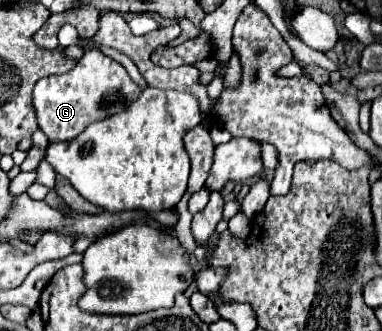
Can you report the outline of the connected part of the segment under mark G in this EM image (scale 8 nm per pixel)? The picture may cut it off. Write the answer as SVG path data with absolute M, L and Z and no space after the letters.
M86 50L84 58L70 74L46 76L34 88L34 108L40 130L48 136L48 142L66 142L76 138L84 126L96 120L104 120L122 112L130 102L140 96L142 88L132 82L122 64L104 56L100 50Z

